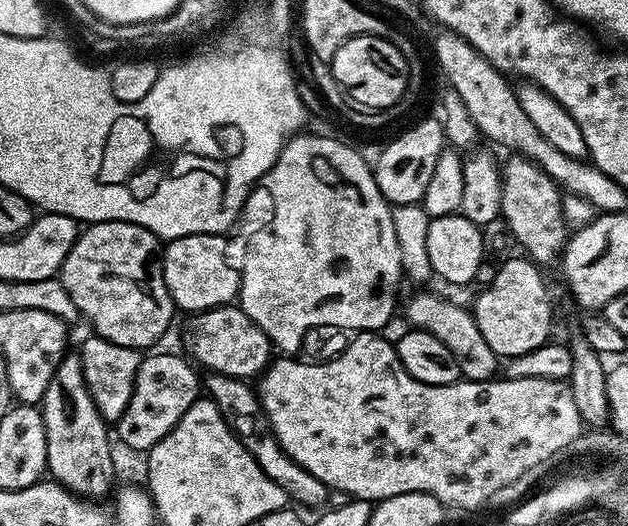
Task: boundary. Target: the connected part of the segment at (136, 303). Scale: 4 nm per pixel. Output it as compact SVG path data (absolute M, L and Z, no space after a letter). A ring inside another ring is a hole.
M127 221L95 222L78 235L59 277L98 337L144 351L152 349L164 336L175 315L173 297L162 272L163 262L162 241L149 229Z

